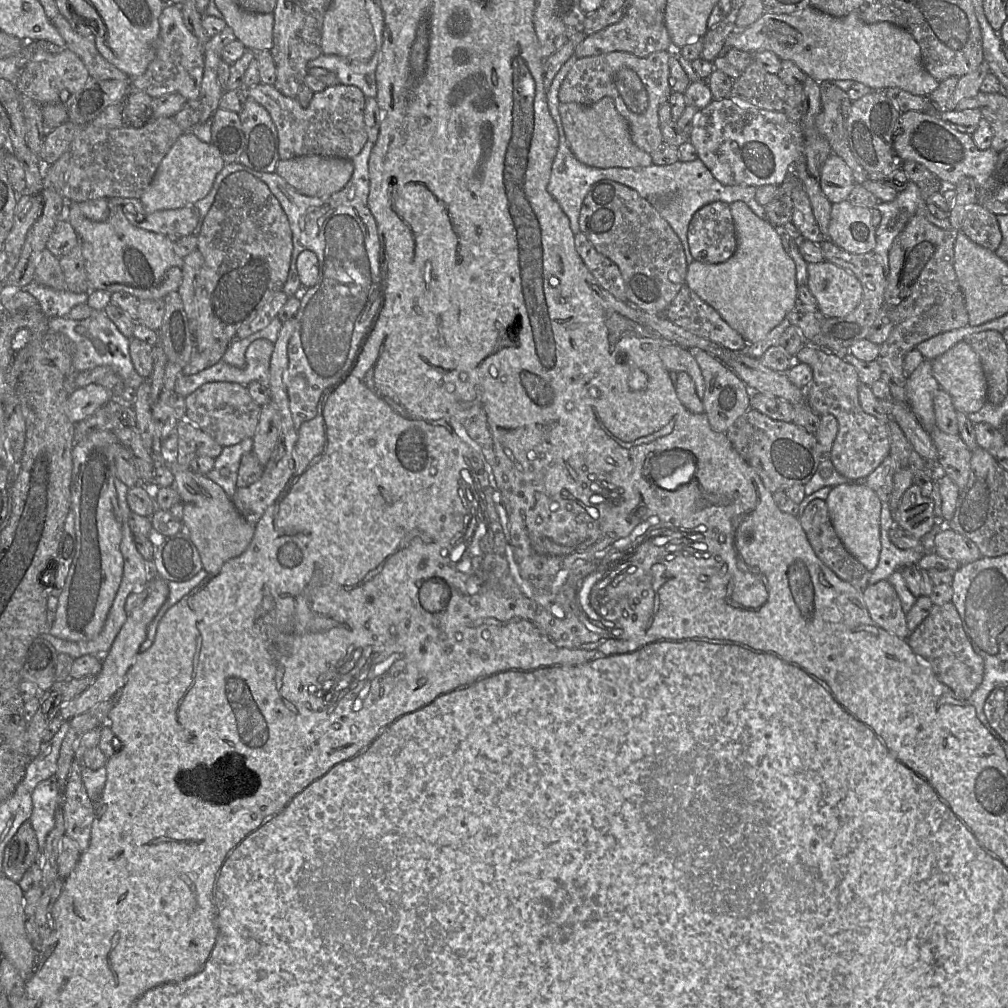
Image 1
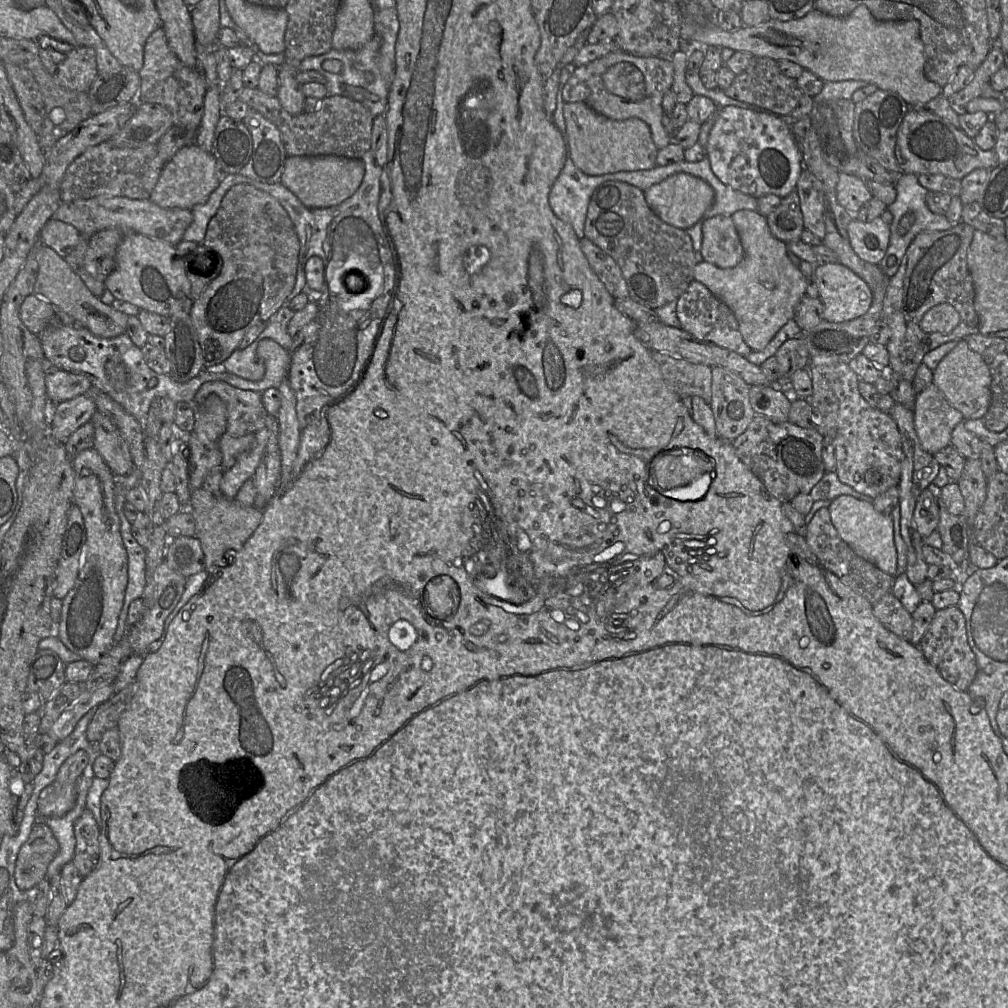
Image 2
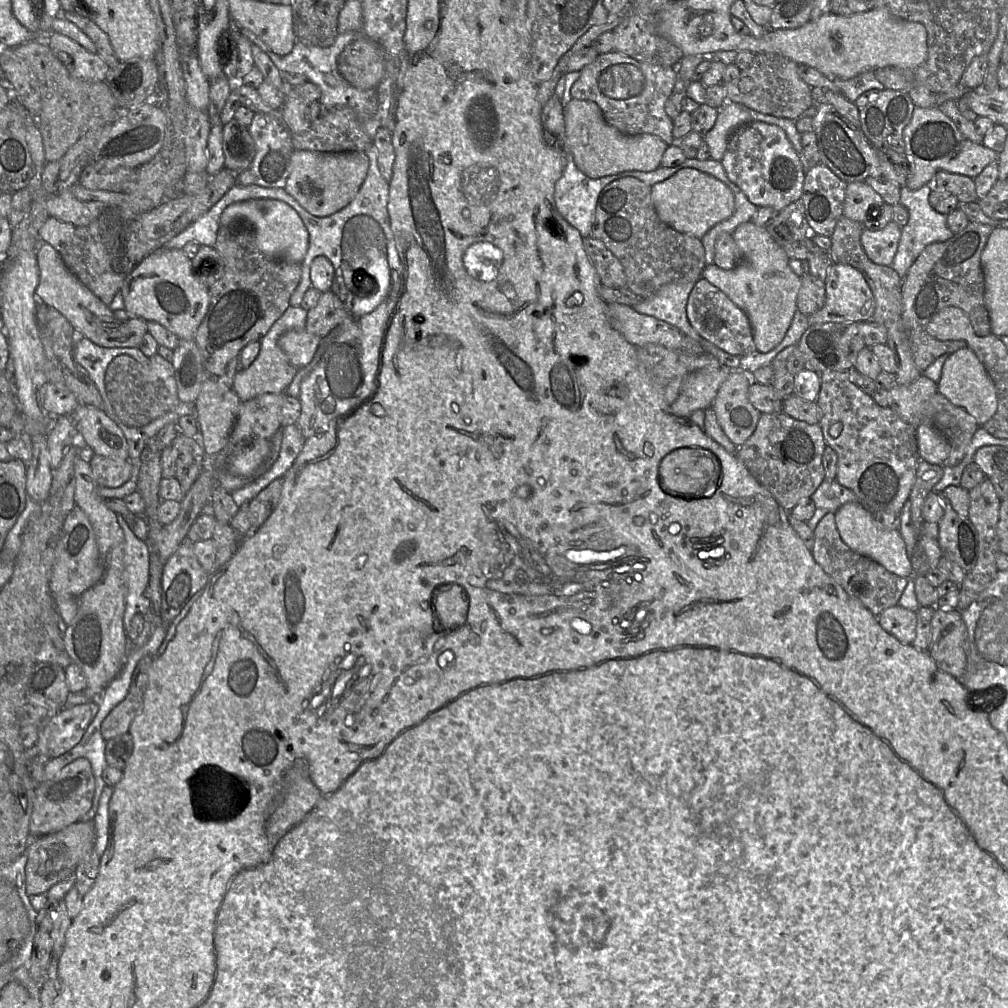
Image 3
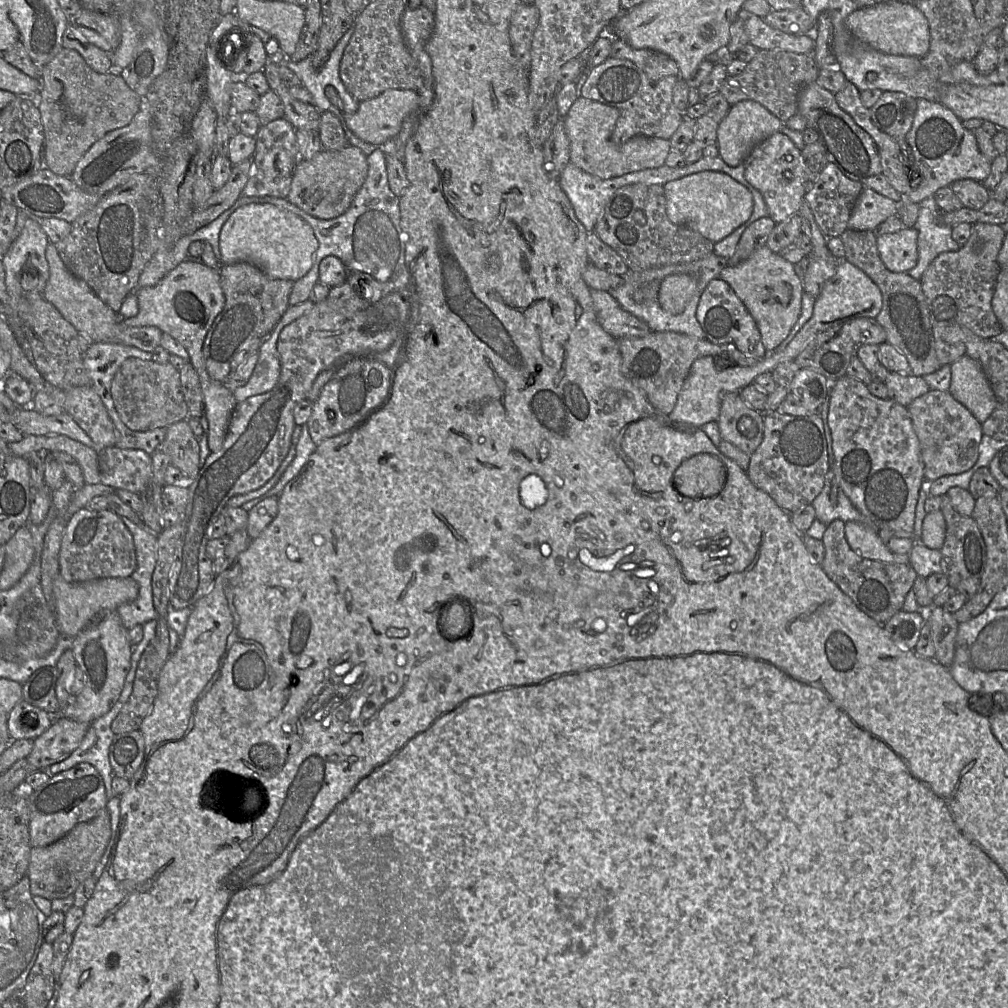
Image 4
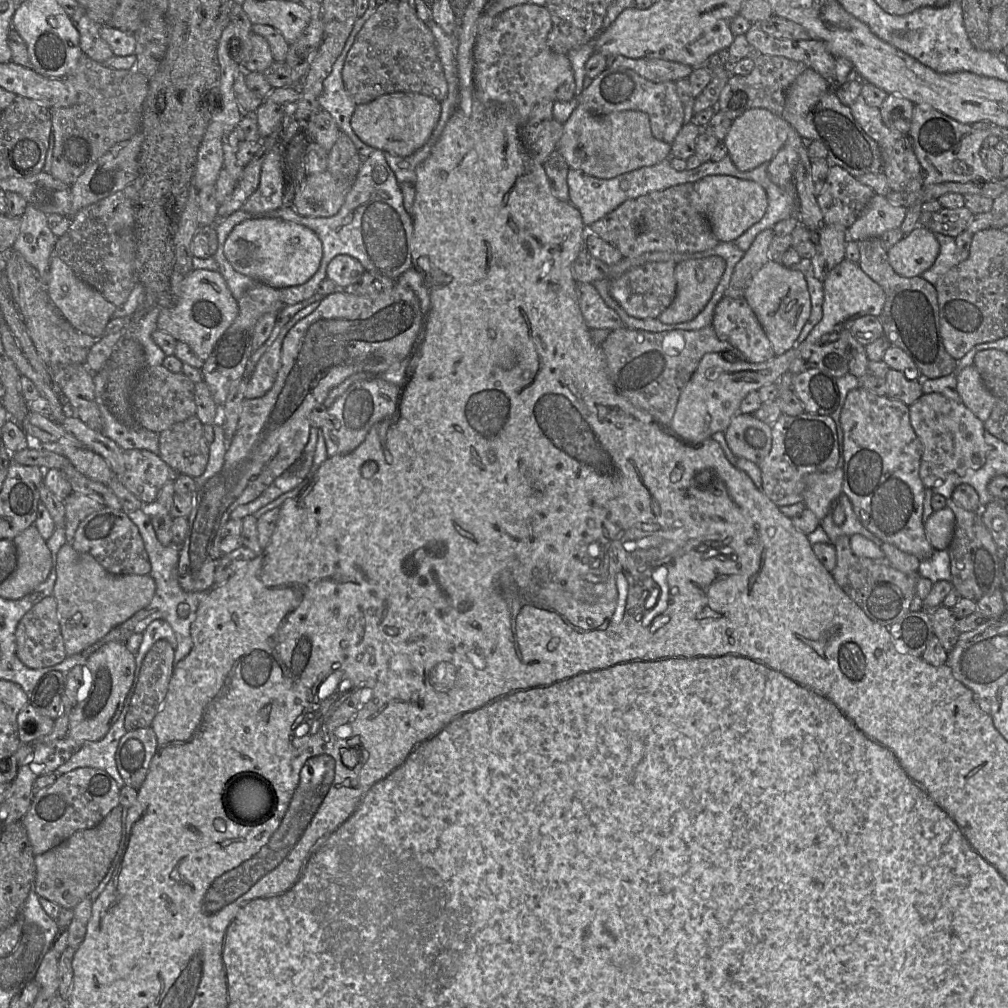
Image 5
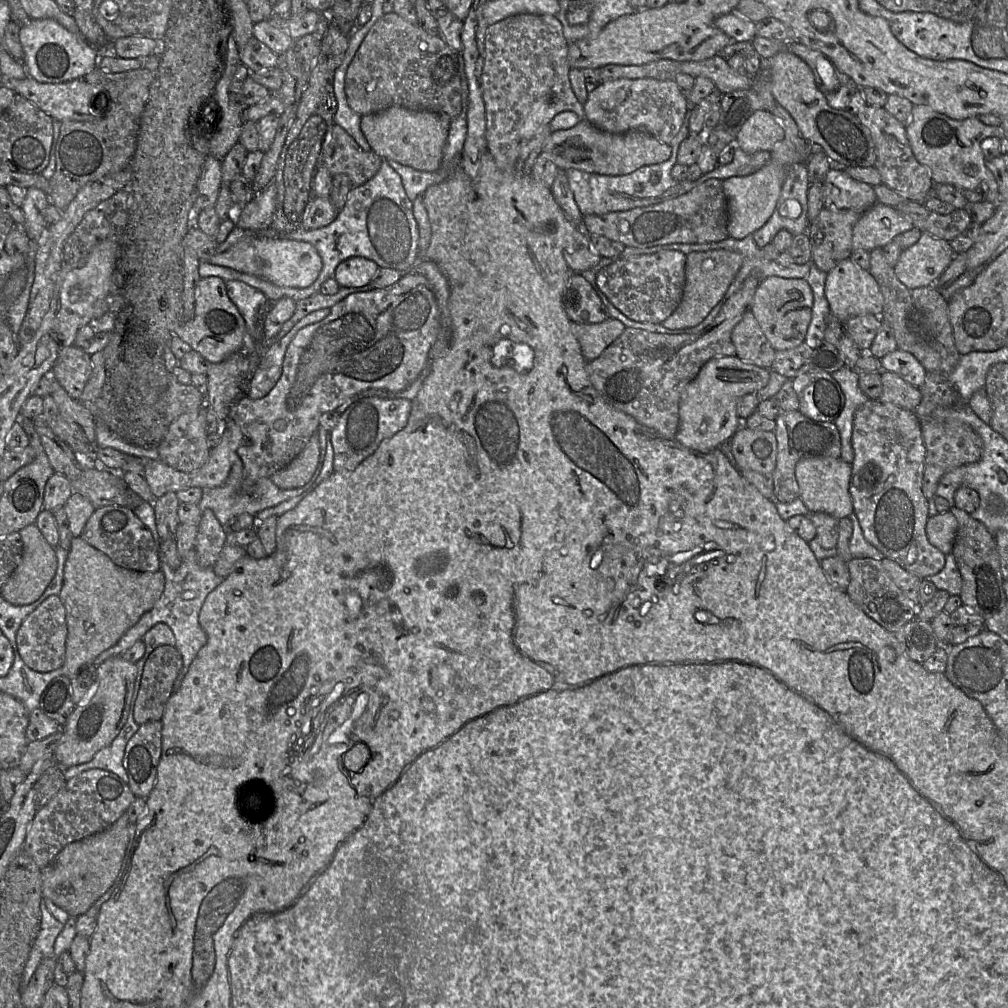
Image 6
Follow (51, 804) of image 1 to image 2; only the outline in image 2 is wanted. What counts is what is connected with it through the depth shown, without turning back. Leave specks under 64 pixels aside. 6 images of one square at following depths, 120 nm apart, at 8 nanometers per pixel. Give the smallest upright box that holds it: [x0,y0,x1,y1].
[38,806,84,881]

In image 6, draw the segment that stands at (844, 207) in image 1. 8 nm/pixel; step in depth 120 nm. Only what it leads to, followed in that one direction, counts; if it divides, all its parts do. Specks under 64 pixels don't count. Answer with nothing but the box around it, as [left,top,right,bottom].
[894,232,954,288]

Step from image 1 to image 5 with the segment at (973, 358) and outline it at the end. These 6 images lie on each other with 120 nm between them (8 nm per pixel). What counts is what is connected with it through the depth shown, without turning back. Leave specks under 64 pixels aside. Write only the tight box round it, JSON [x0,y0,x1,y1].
[956,365,994,423]

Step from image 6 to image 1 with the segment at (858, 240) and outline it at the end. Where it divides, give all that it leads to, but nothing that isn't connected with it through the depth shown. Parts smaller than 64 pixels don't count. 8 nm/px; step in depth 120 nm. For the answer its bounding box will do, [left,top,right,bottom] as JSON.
[820,153,856,203]

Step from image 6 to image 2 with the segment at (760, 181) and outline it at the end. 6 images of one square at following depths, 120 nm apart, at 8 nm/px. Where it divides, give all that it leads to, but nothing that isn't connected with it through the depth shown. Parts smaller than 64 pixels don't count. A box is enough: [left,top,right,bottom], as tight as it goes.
[643,172,714,230]

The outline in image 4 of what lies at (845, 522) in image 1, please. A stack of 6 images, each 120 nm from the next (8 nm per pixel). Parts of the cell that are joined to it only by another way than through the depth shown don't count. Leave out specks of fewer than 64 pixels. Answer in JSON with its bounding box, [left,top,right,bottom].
[845,522,909,563]

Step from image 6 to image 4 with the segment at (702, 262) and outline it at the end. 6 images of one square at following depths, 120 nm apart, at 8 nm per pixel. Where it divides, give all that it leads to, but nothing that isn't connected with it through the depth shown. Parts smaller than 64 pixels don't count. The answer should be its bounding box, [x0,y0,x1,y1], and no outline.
[658,275,697,315]

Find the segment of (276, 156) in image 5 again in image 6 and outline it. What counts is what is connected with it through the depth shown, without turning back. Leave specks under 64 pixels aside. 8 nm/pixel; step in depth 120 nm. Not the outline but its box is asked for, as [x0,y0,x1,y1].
[237,183,277,232]

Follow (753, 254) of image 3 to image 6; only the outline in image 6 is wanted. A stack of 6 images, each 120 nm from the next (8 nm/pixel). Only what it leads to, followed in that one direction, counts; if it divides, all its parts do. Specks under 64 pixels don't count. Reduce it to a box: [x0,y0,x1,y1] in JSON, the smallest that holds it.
[750,276,813,351]

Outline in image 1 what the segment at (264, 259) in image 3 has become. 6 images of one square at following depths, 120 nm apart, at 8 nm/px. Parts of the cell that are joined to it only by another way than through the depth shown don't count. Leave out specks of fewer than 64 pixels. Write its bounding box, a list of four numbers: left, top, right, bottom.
[195,170,293,352]

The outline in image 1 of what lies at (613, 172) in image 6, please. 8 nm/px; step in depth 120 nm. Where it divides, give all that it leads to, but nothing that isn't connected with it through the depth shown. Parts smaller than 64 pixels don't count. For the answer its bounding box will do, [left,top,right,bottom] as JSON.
[559,97,652,168]

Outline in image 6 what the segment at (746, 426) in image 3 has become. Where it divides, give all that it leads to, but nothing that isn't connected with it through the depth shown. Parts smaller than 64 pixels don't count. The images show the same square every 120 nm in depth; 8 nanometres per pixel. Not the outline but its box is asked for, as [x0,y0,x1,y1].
[730,421,777,476]

